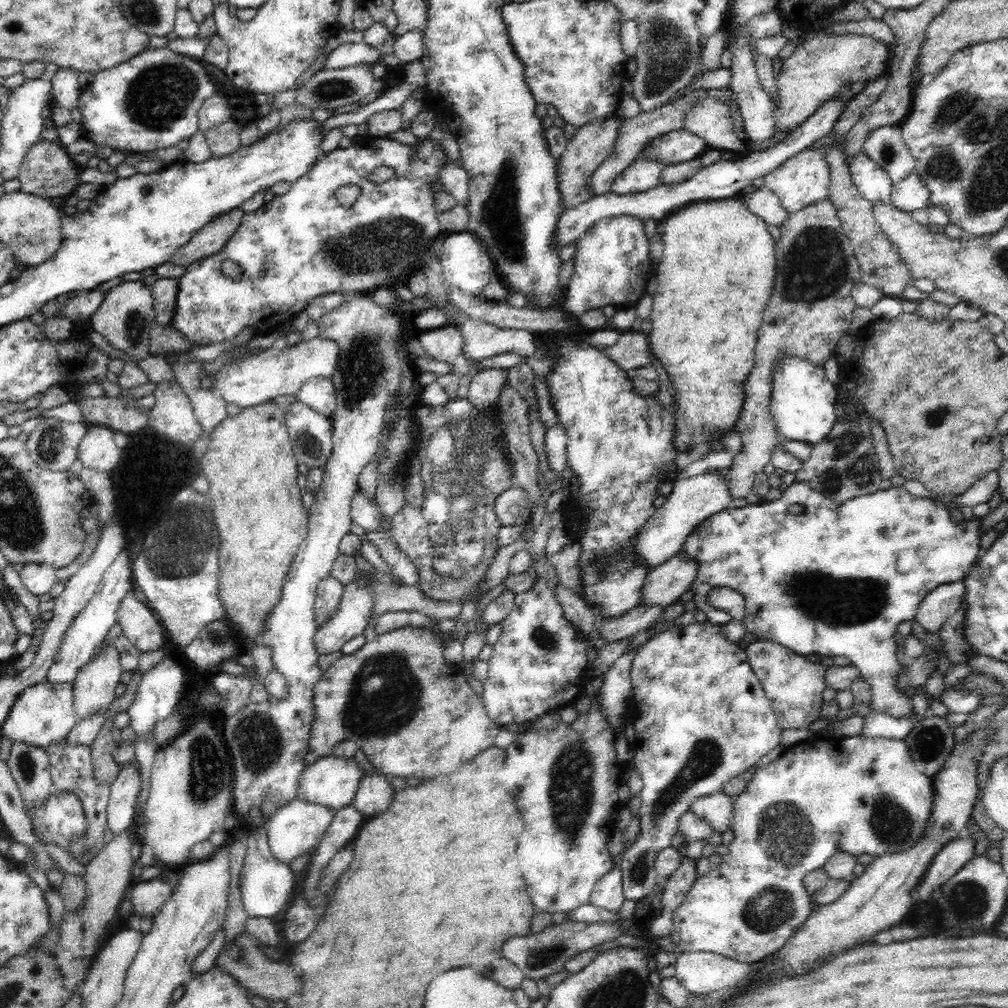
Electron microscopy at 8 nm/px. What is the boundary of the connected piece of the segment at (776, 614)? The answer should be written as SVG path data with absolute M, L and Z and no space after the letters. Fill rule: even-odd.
M798 482L783 488L782 497L777 500L767 501L762 500L758 503L750 503L744 507L726 508L720 510L718 514L712 514L710 518L701 522L698 526L700 530L710 530L708 536L698 533L698 528L686 538L683 544L683 550L688 557L696 561L697 576L690 586L693 591L693 599L696 603L696 608L702 610L706 614L706 618L711 623L722 625L730 622L731 616L728 613L720 612L713 608L708 603L708 592L712 588L731 588L736 590L745 598L745 615L744 625L748 632L756 634L760 640L768 640L785 646L788 650L802 655L822 654L826 662L830 662L835 656L844 656L848 658L852 665L858 667L860 676L865 679L871 686L871 708L876 712L889 714L894 718L902 718L902 716L916 716L913 699L910 699L900 687L898 687L898 679L896 674L900 673L902 664L898 663L896 650L898 644L894 638L897 632L897 626L901 622L906 622L914 619L918 606L921 604L924 597L937 586L963 580L972 570L972 566L982 553L980 549L980 538L982 538L982 518L974 517L971 520L961 521L959 524L952 522L950 519L950 510L944 505L938 505L932 499L918 498L916 495L910 494L902 485L892 486L886 490L878 489L872 494L863 494L855 496L846 502L838 504L832 499L826 498L822 492L811 489L807 482ZM791 504L802 504L804 509L800 514L791 514L788 511Z

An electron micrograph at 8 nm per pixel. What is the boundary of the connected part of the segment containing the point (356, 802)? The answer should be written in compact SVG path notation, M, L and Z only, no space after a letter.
M378 772L364 775L354 795L352 807L364 814L366 819L390 810L390 803L395 793L390 781L390 776Z

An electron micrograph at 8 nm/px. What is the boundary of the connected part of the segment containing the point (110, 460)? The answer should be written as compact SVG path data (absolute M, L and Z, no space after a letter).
M99 424L89 425L86 436L80 440L77 460L83 467L110 473L120 464L122 449L114 443L114 431Z

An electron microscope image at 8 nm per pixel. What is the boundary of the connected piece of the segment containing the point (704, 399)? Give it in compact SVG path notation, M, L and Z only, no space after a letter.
M741 195L696 201L661 221L664 249L651 288L654 302L649 346L651 354L674 380L674 392L670 390L675 396L673 410L676 413L672 446L677 453L690 447L694 449L698 444L707 444L713 450L722 433L735 429L746 402L743 382L754 367L762 312L774 290L776 242L768 231L768 223L748 209Z

